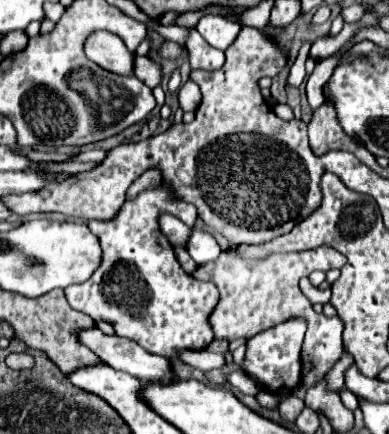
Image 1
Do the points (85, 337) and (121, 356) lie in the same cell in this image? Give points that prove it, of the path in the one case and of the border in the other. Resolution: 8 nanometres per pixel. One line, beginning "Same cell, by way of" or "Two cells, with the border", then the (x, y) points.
Same cell, by way of (103, 343)

